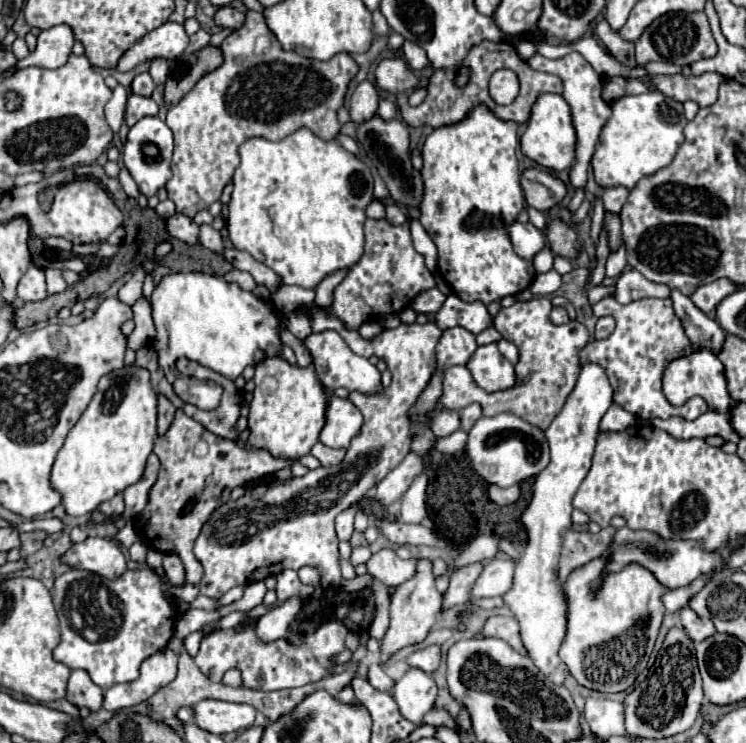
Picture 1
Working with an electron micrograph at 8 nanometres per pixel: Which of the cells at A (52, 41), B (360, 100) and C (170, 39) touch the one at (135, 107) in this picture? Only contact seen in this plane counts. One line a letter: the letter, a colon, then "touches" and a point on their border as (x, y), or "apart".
A: apart
B: apart
C: apart

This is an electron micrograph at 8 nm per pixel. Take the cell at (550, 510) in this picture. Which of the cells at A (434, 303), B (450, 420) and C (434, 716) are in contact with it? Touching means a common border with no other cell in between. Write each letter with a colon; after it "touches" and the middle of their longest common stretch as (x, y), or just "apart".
A: apart
B: apart
C: apart

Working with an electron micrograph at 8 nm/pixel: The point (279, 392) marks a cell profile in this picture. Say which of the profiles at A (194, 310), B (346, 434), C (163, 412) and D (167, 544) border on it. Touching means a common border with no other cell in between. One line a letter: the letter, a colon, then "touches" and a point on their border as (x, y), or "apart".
A: touches (265, 359)
B: touches (324, 417)
C: apart
D: touches (269, 453)

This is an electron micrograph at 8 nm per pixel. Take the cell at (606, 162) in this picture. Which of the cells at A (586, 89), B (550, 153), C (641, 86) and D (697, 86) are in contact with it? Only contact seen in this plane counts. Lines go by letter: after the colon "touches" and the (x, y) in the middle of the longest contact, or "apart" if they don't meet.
A: touches (599, 134)
B: apart
C: touches (640, 93)
D: touches (667, 96)

